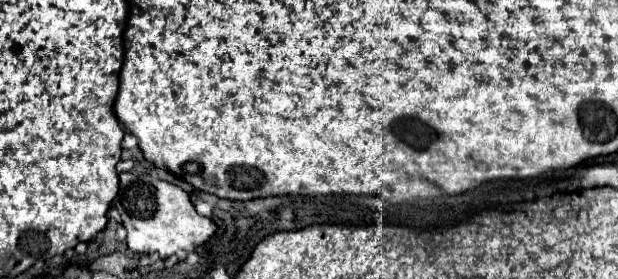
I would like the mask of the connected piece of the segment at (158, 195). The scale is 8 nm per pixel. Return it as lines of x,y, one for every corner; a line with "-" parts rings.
122,172
120,190
116,194
114,206
122,216
124,228
128,230
126,244
132,252
138,254
158,252
160,258
176,256
178,260
184,260
186,254
194,252
196,246
206,242
216,232
214,222
196,212
188,194
182,188
150,174

